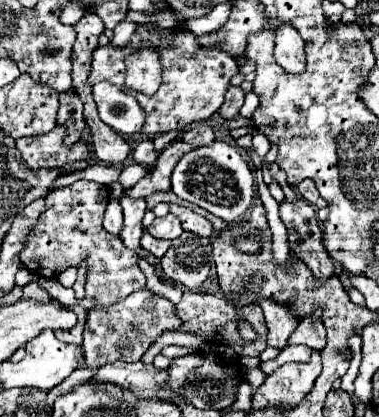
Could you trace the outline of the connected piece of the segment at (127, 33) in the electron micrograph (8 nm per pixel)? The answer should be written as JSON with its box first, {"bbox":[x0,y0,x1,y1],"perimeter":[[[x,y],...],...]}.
{"bbox":[113,19,133,45],"perimeter":[[[123,19],[117,27],[115,27],[115,31],[113,31],[115,35],[113,35],[113,45],[127,45],[129,43],[129,39],[131,39],[131,35],[133,35],[133,21],[129,21],[129,19]]]}

